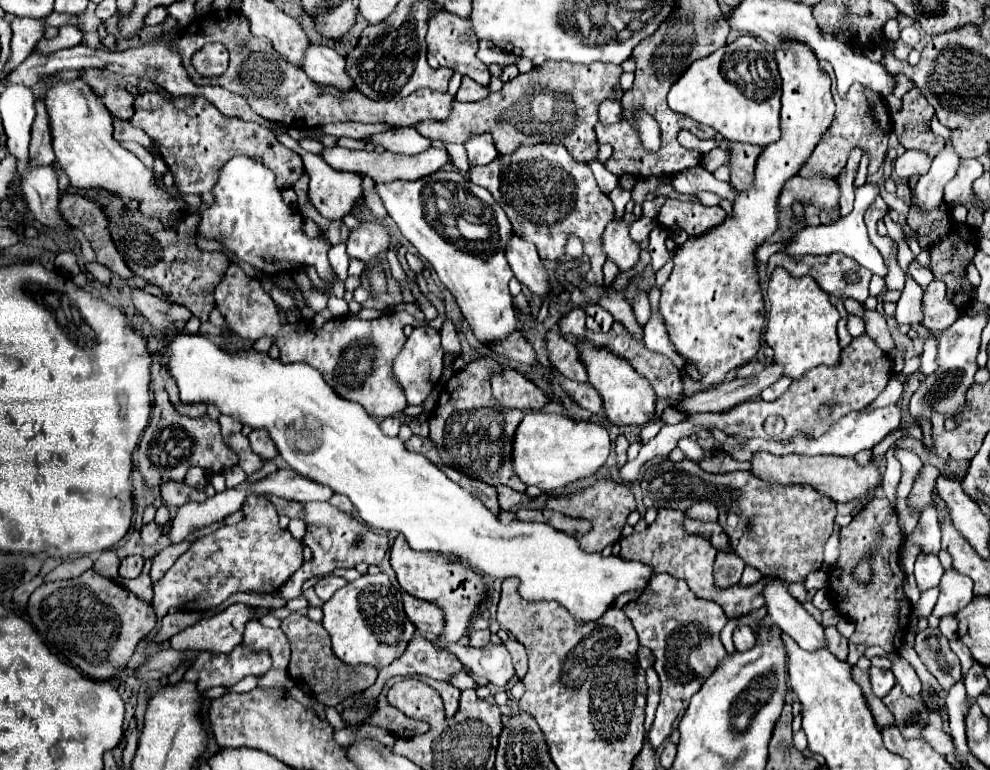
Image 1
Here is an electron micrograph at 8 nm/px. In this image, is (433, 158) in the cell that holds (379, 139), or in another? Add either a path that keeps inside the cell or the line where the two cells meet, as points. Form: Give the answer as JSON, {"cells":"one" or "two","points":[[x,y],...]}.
{"cells":"two","points":[[385,150],[397,154],[414,156],[420,154],[421,152],[425,152],[425,150],[428,150],[432,147]]}

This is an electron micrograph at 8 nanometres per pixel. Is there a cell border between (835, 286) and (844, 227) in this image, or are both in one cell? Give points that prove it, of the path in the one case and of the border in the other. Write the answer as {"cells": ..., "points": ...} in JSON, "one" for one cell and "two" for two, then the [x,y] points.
{"cells":"two","points":[[781,252],[796,261],[802,260],[808,255],[822,256],[843,253],[845,256],[856,261],[856,263],[868,268],[874,274]]}

